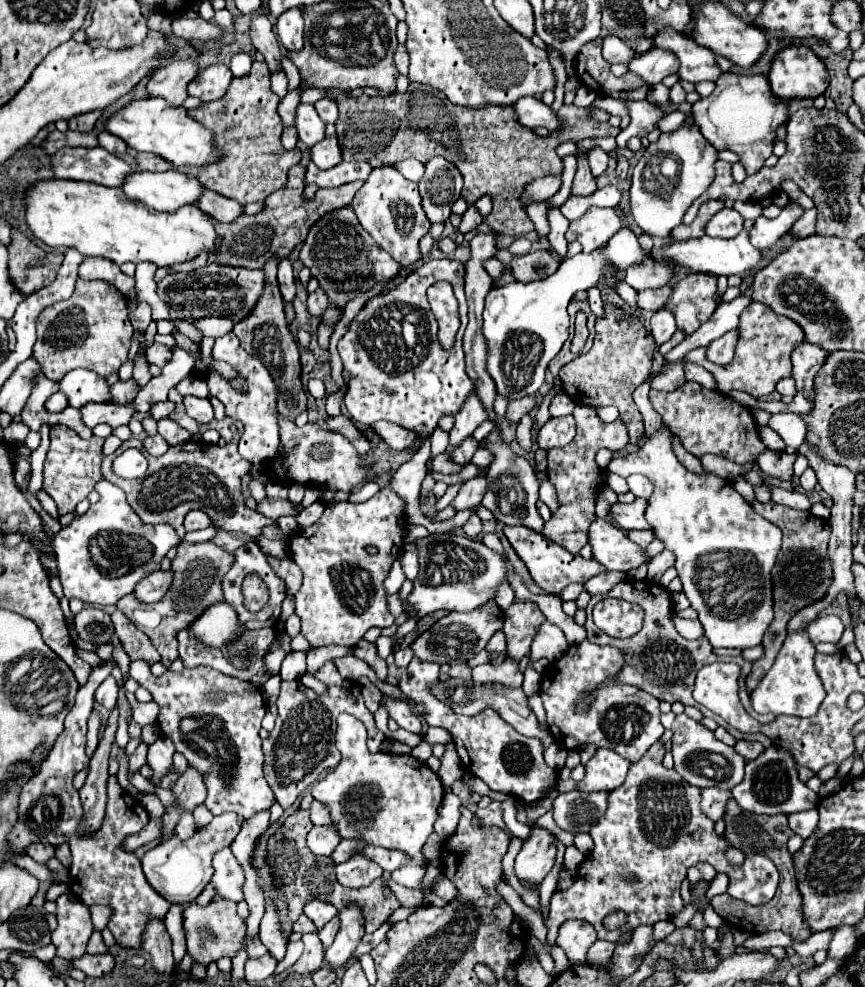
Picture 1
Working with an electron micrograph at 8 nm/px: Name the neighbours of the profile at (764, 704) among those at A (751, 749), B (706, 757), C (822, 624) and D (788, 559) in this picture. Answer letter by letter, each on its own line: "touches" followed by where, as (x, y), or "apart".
A: apart
B: apart
C: touches (808, 637)
D: touches (771, 666)

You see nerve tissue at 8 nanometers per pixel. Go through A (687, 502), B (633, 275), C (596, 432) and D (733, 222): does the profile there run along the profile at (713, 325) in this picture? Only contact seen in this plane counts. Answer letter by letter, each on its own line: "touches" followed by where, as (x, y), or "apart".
A: apart
B: apart
C: apart
D: apart

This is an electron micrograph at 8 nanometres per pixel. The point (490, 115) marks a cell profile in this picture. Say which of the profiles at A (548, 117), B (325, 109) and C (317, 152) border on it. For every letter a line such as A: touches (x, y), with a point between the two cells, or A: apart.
A: touches (519, 121)
B: touches (336, 104)
C: touches (338, 142)

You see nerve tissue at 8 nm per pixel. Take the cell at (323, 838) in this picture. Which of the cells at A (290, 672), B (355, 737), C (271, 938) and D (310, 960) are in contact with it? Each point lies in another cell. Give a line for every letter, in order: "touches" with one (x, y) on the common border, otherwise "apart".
A: apart
B: touches (336, 830)
C: apart
D: apart

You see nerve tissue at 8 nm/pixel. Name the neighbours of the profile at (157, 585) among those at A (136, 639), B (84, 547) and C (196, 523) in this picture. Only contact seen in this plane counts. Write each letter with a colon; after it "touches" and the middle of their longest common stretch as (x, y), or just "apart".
A: apart
B: touches (143, 578)
C: apart

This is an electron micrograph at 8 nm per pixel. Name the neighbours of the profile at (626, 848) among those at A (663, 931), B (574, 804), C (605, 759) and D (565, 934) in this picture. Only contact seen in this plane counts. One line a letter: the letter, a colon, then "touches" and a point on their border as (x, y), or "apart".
A: touches (661, 920)
B: touches (603, 814)
C: touches (624, 779)
D: touches (580, 920)

